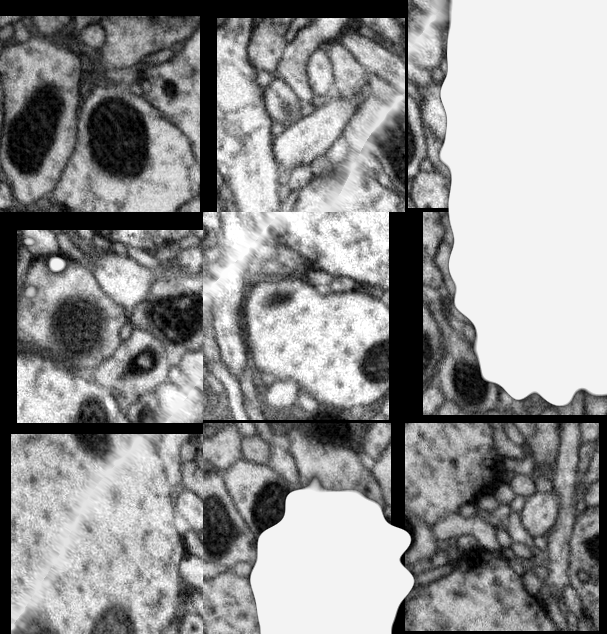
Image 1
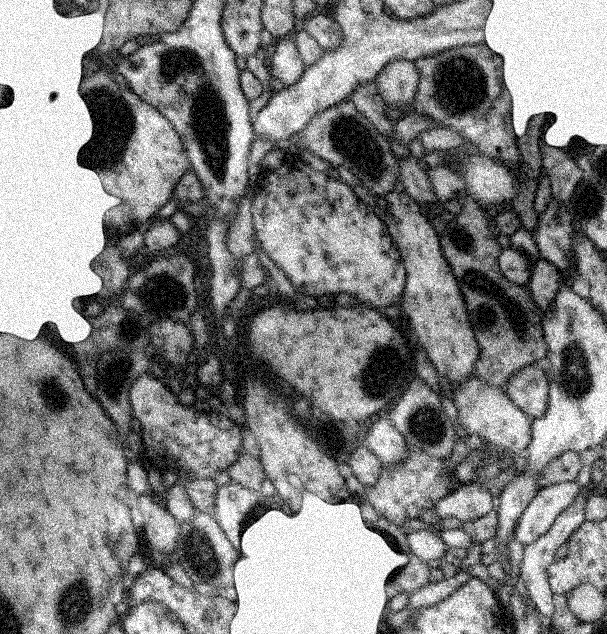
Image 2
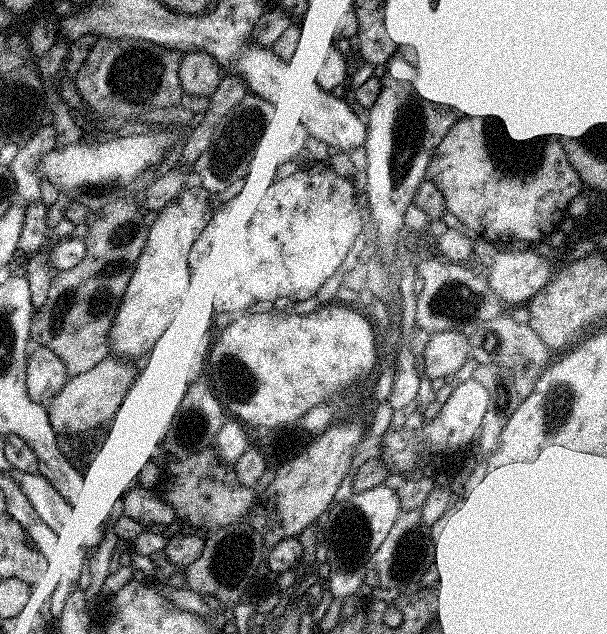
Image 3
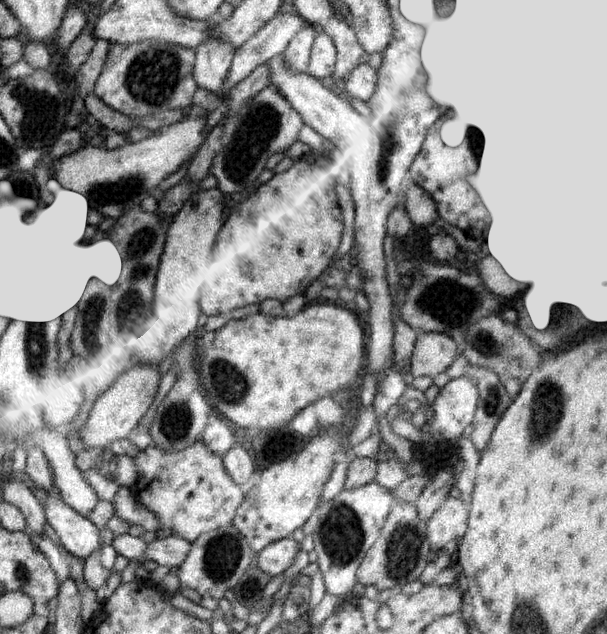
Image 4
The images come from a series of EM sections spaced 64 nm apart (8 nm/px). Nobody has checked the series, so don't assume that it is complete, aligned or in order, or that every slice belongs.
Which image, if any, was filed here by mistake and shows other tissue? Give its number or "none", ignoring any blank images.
none

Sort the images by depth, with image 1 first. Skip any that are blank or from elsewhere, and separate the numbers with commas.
1, 4, 3, 2

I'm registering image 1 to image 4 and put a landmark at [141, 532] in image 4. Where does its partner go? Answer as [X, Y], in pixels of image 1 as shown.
[481, 505]

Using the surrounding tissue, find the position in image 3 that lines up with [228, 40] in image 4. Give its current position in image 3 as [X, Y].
[214, 39]

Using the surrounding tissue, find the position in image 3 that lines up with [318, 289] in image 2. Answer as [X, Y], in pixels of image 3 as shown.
[294, 293]

